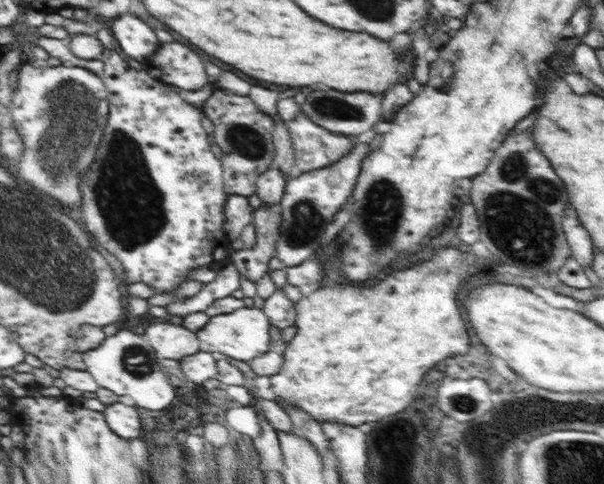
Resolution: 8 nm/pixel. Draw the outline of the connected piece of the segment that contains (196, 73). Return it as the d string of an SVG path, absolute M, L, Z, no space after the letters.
M161 42L155 54L141 62L149 76L185 91L198 91L209 84L201 56L177 42Z

